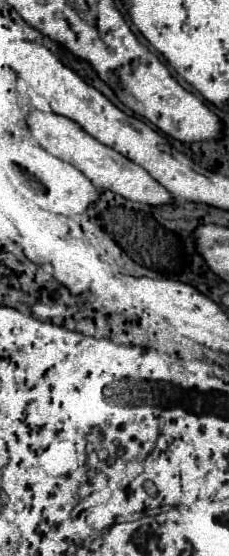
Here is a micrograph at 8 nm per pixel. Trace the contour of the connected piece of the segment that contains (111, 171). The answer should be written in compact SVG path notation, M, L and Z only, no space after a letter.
M31 112L27 122L29 122L29 130L31 130L33 138L49 154L53 154L53 156L69 162L71 166L79 168L97 188L111 190L111 192L123 196L125 200L141 202L141 204L149 204L149 206L161 206L161 204L173 204L175 202L173 194L167 188L163 188L155 178L151 178L141 166L127 160L123 154L115 152L113 148L97 142L93 136L83 132L79 128L79 124L75 124L73 120L69 120L65 116L59 116L59 114Z

